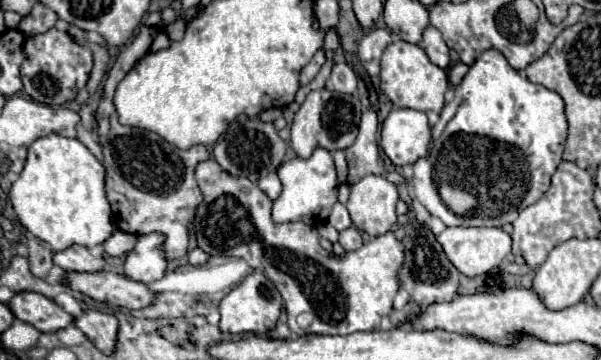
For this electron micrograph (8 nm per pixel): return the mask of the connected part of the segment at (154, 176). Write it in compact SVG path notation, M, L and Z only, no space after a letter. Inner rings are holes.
M142 24L134 40L118 54L112 70L108 72L102 102L96 112L98 136L104 152L106 166L106 194L112 206L114 224L128 234L140 236L148 232L166 234L164 252L168 260L184 258L188 254L188 226L194 220L198 204L204 200L198 182L194 178L194 168L200 160L206 160L210 154L204 144L196 144L188 150L180 150L170 142L148 130L136 130L122 126L118 122L118 112L112 104L118 82L126 76L126 68L134 68L148 52L158 52L170 46L170 38L164 28Z

